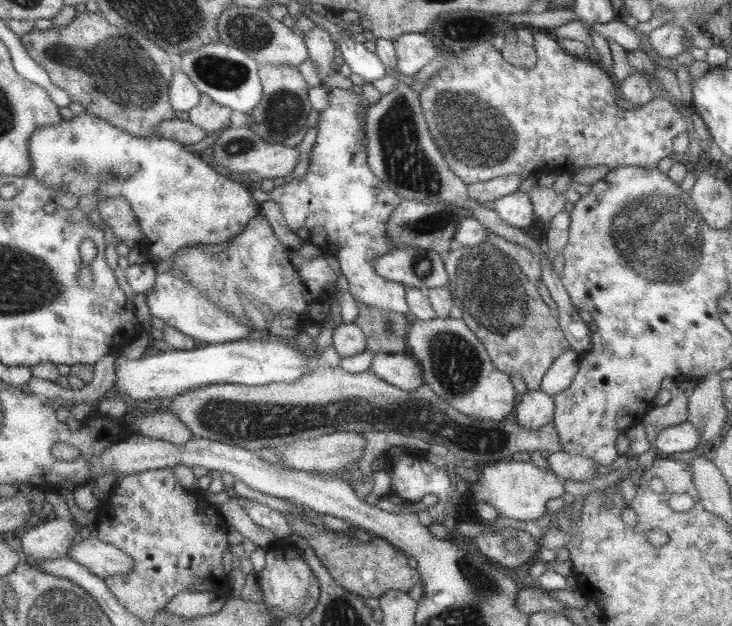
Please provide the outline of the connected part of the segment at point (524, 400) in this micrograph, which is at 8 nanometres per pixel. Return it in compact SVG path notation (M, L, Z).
M539 389L527 390L516 407L515 423L526 430L536 430L550 423L553 416L553 397Z

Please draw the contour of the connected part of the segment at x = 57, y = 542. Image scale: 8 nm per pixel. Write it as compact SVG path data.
M52 492L44 493L44 501L52 506L55 517L29 526L15 538L27 558L53 560L68 554L69 545L78 539L79 527L67 511L66 499Z

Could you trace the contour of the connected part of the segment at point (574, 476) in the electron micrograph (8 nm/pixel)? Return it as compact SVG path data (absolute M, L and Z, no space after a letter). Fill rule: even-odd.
M563 451L549 453L545 459L549 473L553 473L560 483L564 480L587 481L591 479L598 465L589 457Z

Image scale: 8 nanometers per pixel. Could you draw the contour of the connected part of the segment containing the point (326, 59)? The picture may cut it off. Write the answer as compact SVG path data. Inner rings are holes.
M313 25L304 35L304 43L307 47L307 58L314 63L319 80L325 79L325 75L333 73L336 69L334 60L334 37L327 33L321 25Z

